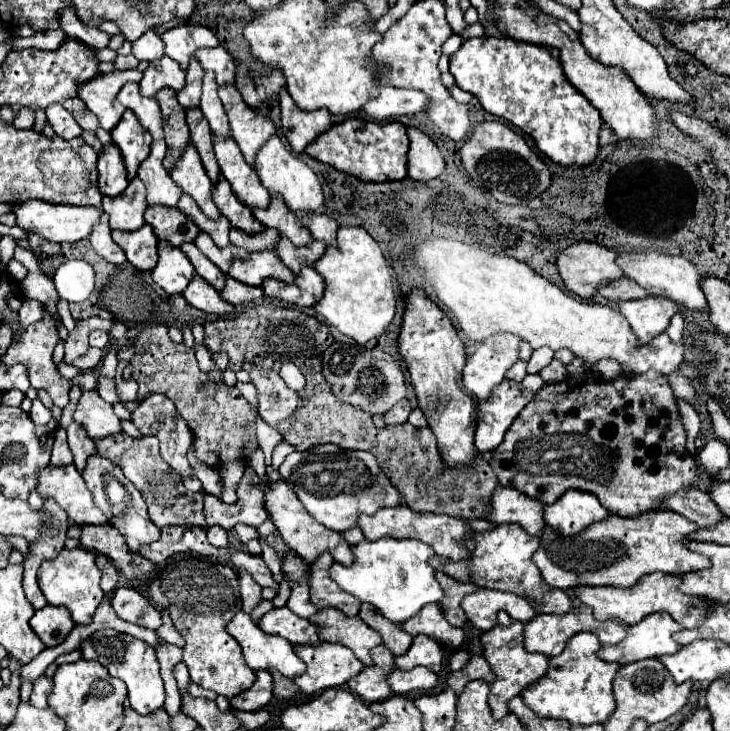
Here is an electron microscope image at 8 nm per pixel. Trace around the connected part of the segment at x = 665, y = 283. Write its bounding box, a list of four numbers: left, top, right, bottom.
[617,252,707,310]

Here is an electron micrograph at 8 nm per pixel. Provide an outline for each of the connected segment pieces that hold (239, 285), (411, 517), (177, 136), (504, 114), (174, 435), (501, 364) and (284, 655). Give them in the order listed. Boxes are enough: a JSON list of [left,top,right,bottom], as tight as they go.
[[219,276,263,306],[357,506,469,560],[157,88,189,170],[449,36,601,166],[133,394,193,478],[463,334,519,400],[227,610,305,678]]

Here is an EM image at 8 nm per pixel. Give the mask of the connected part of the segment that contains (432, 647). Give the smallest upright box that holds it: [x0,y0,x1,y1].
[395,634,443,672]

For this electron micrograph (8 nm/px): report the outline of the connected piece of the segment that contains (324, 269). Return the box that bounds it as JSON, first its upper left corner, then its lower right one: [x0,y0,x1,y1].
[313,226,395,344]

